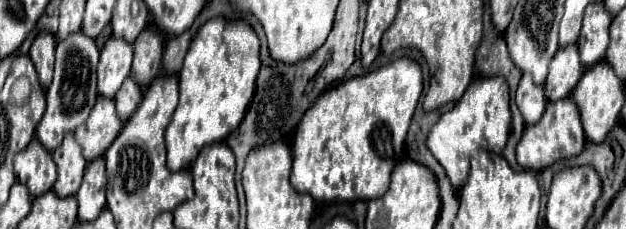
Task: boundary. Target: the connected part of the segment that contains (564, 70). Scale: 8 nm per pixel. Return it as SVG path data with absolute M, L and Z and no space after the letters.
M575 45L557 49L545 81L547 99L557 101L569 97L575 85L579 83L581 75L583 75L583 65L579 61L579 49Z

